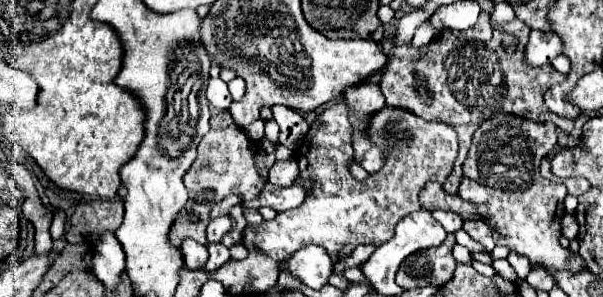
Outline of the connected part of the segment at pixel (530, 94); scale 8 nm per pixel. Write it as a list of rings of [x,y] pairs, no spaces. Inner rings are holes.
[[[510,21],[494,29],[494,35],[488,43],[470,41],[460,31],[444,29],[434,37],[432,43],[424,47],[396,45],[396,33],[380,43],[384,55],[388,55],[388,67],[380,79],[382,93],[386,97],[386,107],[396,107],[410,111],[426,121],[438,121],[452,125],[460,137],[460,153],[454,165],[452,175],[448,177],[444,189],[450,195],[456,195],[462,181],[462,163],[466,159],[472,133],[480,127],[480,123],[496,113],[512,113],[532,121],[552,121],[564,133],[574,129],[574,121],[566,117],[554,115],[546,103],[544,93],[566,79],[566,75],[558,73],[552,65],[546,67],[530,67],[524,59],[524,47],[528,43],[530,27],[522,21]],[[502,35],[514,35],[520,39],[520,47],[516,53],[508,55],[502,47]]]

